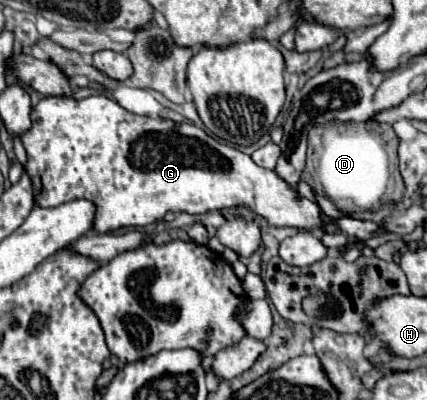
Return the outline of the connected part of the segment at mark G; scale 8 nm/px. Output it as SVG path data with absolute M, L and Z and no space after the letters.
M99 94L99 96L87 96L87 98L81 98L81 100L75 100L75 98L57 98L57 96L45 96L39 100L39 104L31 110L31 128L21 136L23 138L23 146L27 150L27 168L25 172L29 174L31 178L31 184L33 184L33 198L35 198L35 206L43 206L43 208L55 208L63 202L71 202L75 198L83 198L83 200L89 200L89 202L95 202L95 230L97 234L111 234L119 228L139 228L139 226L147 226L147 224L153 224L157 220L161 220L165 216L165 212L187 212L187 214L203 214L203 212L209 212L209 210L223 210L223 208L231 208L231 206L247 206L251 208L253 212L261 214L271 226L293 226L293 228L315 228L321 224L321 218L319 218L319 206L305 200L305 198L299 198L297 192L293 192L289 188L289 184L285 180L281 180L273 170L267 170L267 168L261 168L253 162L253 158L249 154L243 154L239 152L237 148L233 146L227 146L227 144L221 144L215 136L207 134L203 128L197 128L189 122L183 122L183 124L177 124L169 118L149 118L149 116L139 116L139 114L133 114L125 108L121 108L115 100L107 98L105 94Z

